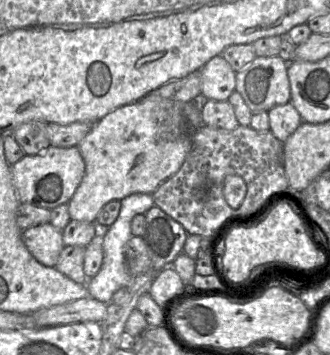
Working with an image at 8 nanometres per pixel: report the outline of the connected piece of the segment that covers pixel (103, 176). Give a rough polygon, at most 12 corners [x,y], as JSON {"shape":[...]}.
{"shape":[[146,95],[78,144],[72,220],[153,194],[204,126],[201,100]]}

